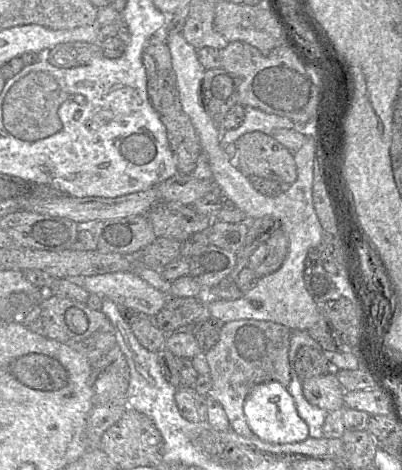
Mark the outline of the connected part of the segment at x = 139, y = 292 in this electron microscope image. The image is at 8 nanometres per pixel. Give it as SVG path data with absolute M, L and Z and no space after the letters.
M115 272L82 278L82 287L90 294L106 298L118 306L137 310L153 318L168 297L134 272Z

